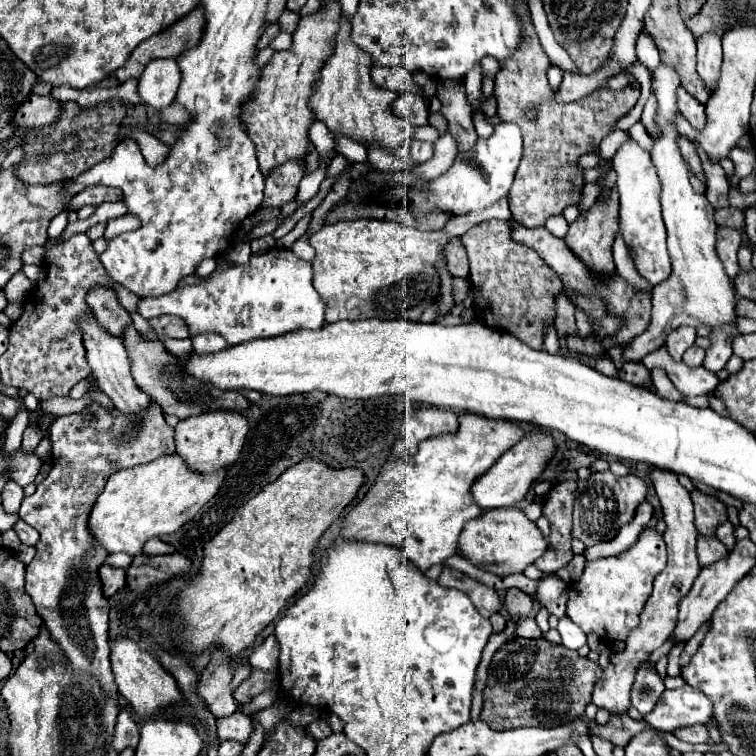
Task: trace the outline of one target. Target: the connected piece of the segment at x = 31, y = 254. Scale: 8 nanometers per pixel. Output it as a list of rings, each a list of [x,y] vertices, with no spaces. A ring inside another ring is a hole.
[[[44,245],[32,247],[32,249],[24,251],[24,253],[22,253],[22,265],[40,265],[42,259],[44,259],[44,251],[46,251]]]

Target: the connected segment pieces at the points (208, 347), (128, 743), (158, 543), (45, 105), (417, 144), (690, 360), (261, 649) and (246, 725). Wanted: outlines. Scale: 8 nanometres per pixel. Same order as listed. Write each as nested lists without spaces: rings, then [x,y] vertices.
[[[202,333],[202,335],[196,335],[192,337],[192,343],[194,343],[194,351],[196,353],[216,353],[216,351],[222,351],[226,347],[226,341],[224,337],[216,335],[216,333]]]
[[[122,709],[116,721],[116,733],[114,733],[114,749],[120,753],[126,747],[136,747],[140,737],[140,727],[134,721],[132,713],[128,709]]]
[[[158,537],[149,539],[143,547],[143,553],[147,555],[164,555],[174,553],[174,547],[162,541]]]
[[[30,95],[14,113],[14,123],[22,129],[40,129],[50,125],[60,113],[60,101],[50,95]]]
[[[412,141],[412,157],[414,161],[426,163],[432,157],[432,143],[424,143],[424,141]]]
[[[693,345],[686,353],[684,353],[682,360],[689,367],[700,367],[704,361],[705,354],[706,352],[704,349]]]
[[[268,635],[264,639],[264,643],[258,645],[254,649],[254,653],[250,655],[250,663],[252,663],[252,667],[258,667],[258,669],[276,669],[278,655],[280,655],[280,647],[278,647],[276,637]]]
[[[238,709],[230,717],[218,719],[218,737],[222,741],[236,739],[244,745],[248,741],[250,733],[252,733],[252,719],[244,713],[240,713]]]

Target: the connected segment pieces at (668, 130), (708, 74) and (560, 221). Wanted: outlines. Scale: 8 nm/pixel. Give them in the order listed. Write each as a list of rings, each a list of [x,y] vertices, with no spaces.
[[[660,65],[654,71],[654,93],[658,99],[656,121],[660,125],[660,139],[654,141],[652,161],[658,169],[658,177],[662,181],[662,217],[668,229],[668,251],[672,259],[672,273],[666,281],[658,283],[652,291],[652,321],[650,327],[640,335],[624,351],[624,357],[630,361],[640,361],[652,349],[664,345],[668,333],[672,333],[680,325],[708,325],[716,329],[720,325],[736,325],[736,293],[730,277],[724,271],[724,265],[714,249],[716,239],[716,223],[714,223],[714,207],[708,203],[704,195],[694,193],[688,181],[686,161],[678,149],[678,131],[672,125],[674,115],[678,113],[676,105],[676,89],[680,85],[680,77],[676,77],[674,69],[668,65]]]
[[[710,33],[700,37],[698,41],[698,75],[704,81],[708,93],[712,93],[720,79],[720,65],[722,65],[722,45],[720,37]]]
[[[562,215],[550,217],[550,221],[546,221],[544,227],[546,227],[552,235],[556,235],[556,237],[564,237],[566,231],[568,231],[568,223],[566,223],[566,219],[564,219]]]

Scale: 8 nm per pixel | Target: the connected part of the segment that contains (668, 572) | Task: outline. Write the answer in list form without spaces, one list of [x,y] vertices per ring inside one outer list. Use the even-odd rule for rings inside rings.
[[[650,467],[650,479],[654,483],[656,495],[662,505],[662,519],[666,523],[664,531],[664,543],[668,547],[668,563],[664,571],[658,573],[654,579],[654,591],[642,611],[640,625],[630,633],[630,637],[624,641],[624,651],[612,653],[608,667],[602,671],[600,681],[596,683],[592,703],[596,707],[602,707],[610,711],[610,715],[624,715],[630,709],[630,687],[634,683],[634,673],[636,669],[650,657],[654,649],[658,649],[672,633],[674,621],[676,621],[676,605],[682,597],[686,597],[688,589],[692,587],[694,579],[698,577],[698,557],[696,557],[696,539],[698,531],[694,525],[694,507],[690,501],[690,493],[678,483],[678,475],[666,469],[656,469]]]

